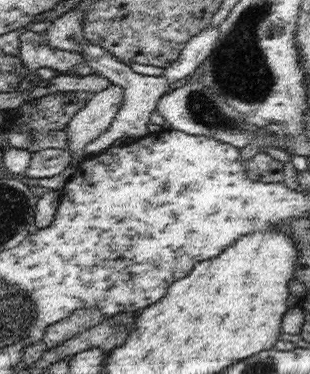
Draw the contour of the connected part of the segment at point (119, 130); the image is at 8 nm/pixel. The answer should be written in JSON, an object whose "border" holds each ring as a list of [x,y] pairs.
{"border":[[[85,42],[80,46],[80,53],[83,55],[84,61],[91,66],[96,75],[108,78],[113,84],[124,88],[124,102],[119,112],[115,115],[111,126],[103,132],[101,136],[94,141],[88,142],[85,147],[87,156],[99,154],[106,148],[109,148],[115,140],[123,140],[125,138],[142,138],[152,131],[153,127],[149,122],[149,116],[153,110],[157,110],[159,99],[168,92],[169,83],[164,76],[147,76],[137,74],[128,64],[121,62],[111,52],[105,50],[101,45]]]}

